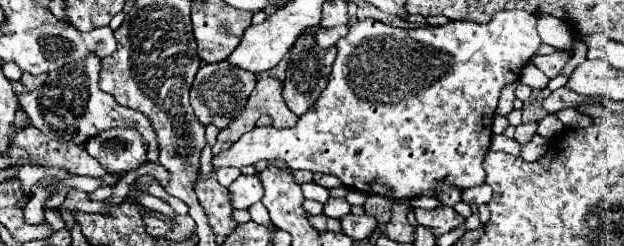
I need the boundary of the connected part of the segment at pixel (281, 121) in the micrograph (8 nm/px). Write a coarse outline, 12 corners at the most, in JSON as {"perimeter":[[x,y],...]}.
{"perimeter":[[260,78],[242,114],[218,134],[212,152],[232,146],[262,114],[274,128],[292,128],[298,116],[282,98],[284,82]]}

